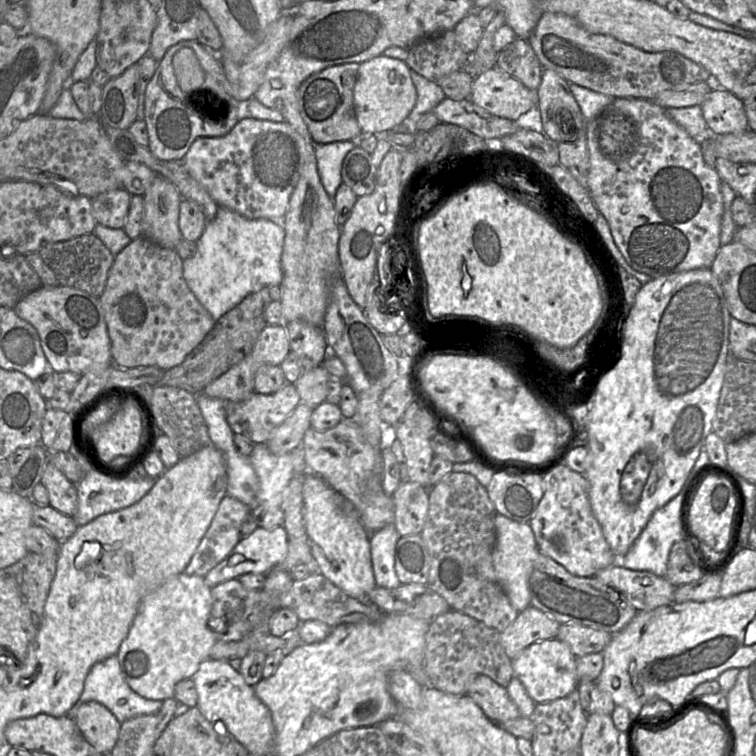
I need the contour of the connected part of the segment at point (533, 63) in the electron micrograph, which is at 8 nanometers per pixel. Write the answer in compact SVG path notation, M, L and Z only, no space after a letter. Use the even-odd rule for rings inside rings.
M516 39L498 52L496 66L518 79L531 90L537 90L542 80L543 68L527 39Z

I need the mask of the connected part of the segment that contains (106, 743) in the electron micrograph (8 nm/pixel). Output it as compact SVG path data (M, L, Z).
M87 701L79 707L74 720L83 737L98 753L110 754L118 740L121 723L106 706Z

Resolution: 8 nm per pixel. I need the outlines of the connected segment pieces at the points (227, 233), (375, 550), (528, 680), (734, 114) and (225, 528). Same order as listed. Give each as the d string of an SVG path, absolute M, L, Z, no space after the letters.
M218 206L213 220L208 221L203 234L196 242L197 252L183 260L184 279L197 300L217 321L226 312L238 305L247 295L264 287L280 285L282 281L281 255L285 230L281 221L248 219L233 210Z
M394 524L370 533L372 568L379 587L392 589L402 584L395 572L395 547L400 537Z
M557 638L535 642L512 660L513 676L517 677L529 696L536 703L545 703L562 698L578 687L576 656L569 645Z
M720 87L713 88L701 104L703 118L713 136L748 130L743 101Z
M226 494L184 573L204 577L223 561L241 539L241 525L249 513L249 506Z

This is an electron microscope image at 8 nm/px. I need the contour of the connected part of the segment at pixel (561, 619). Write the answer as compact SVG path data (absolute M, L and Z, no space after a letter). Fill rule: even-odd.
M540 552L528 580L530 606L533 606L560 624L574 623L617 633L638 613L627 598L595 576L572 575L562 565Z

